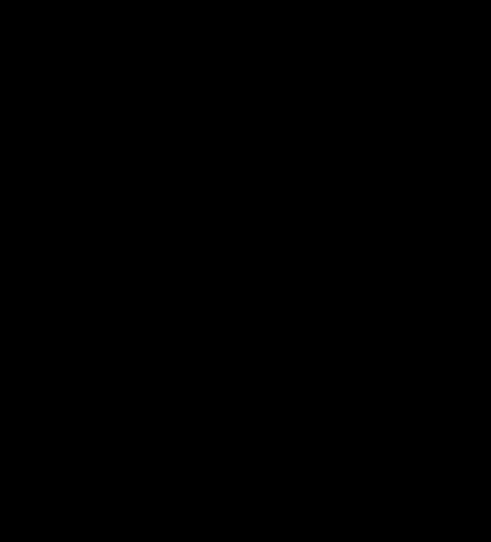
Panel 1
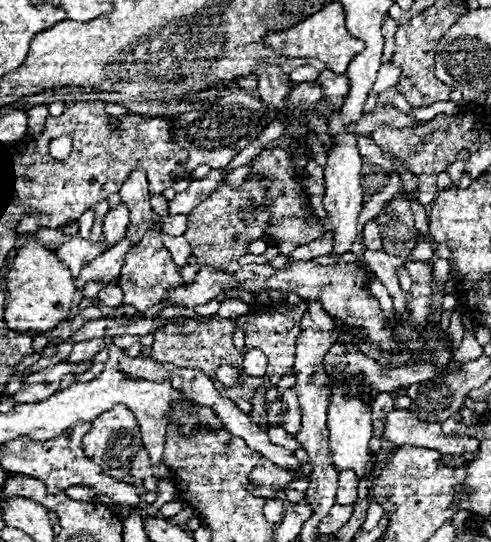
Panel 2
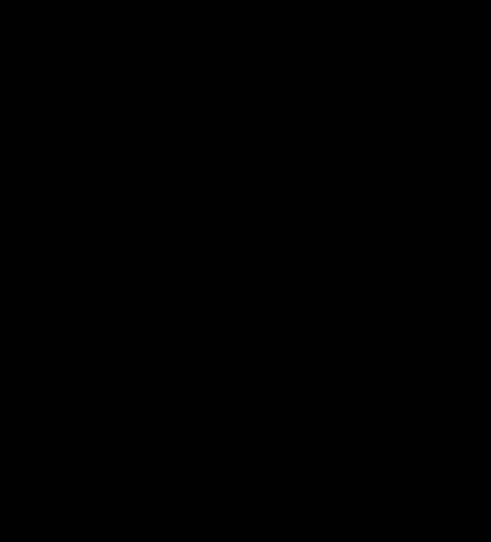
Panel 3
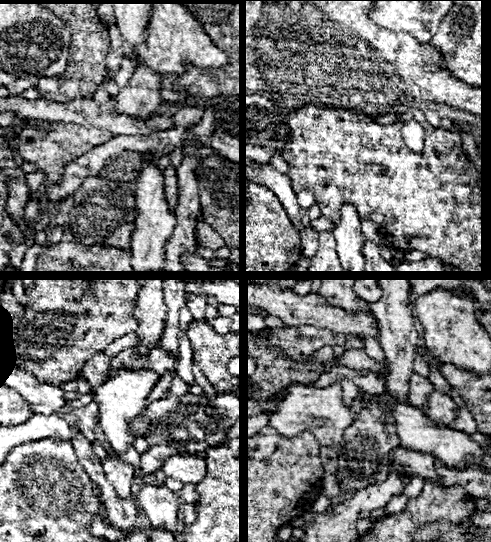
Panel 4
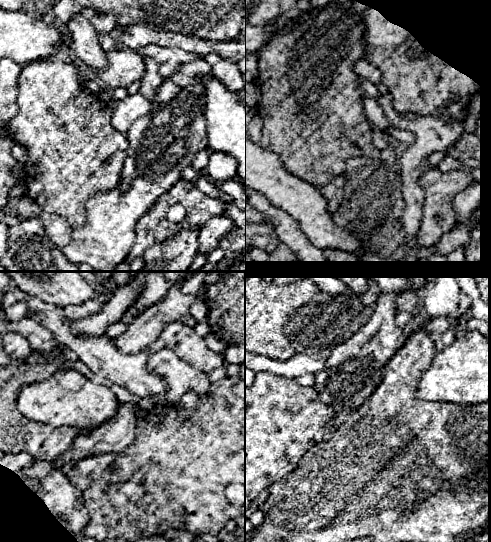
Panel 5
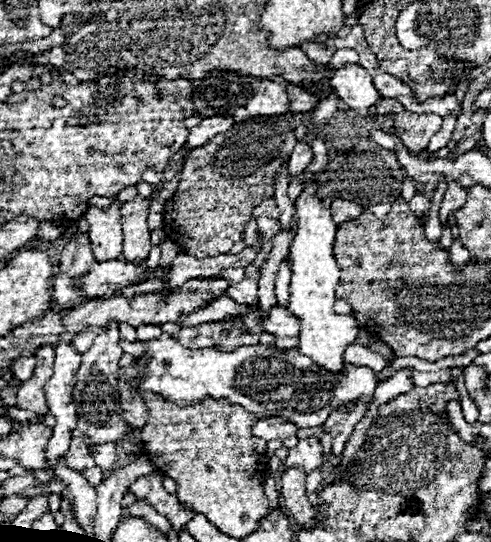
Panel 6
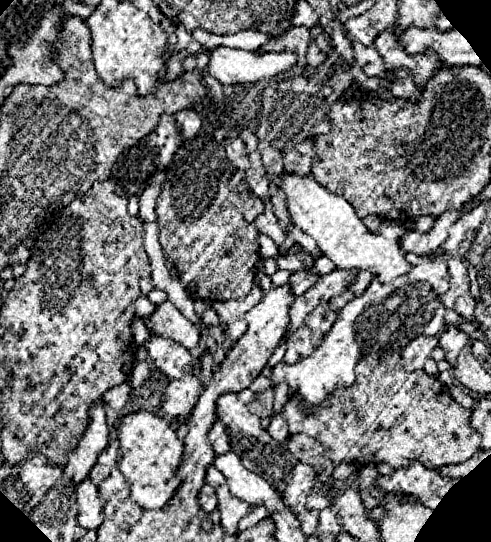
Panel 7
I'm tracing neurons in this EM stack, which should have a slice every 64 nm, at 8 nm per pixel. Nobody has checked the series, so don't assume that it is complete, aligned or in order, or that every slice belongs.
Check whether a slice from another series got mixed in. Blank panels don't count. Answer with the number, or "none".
none

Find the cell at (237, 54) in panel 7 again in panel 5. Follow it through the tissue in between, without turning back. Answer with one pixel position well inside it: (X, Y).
(441, 296)

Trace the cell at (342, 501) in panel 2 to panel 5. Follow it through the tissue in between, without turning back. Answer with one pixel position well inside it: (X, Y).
(171, 59)

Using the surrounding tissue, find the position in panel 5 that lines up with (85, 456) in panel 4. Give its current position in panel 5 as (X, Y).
(198, 41)

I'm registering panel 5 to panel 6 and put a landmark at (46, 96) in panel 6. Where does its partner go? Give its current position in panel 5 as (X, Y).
(233, 503)

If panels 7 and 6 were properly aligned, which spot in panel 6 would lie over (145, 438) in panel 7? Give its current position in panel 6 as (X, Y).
(28, 284)

